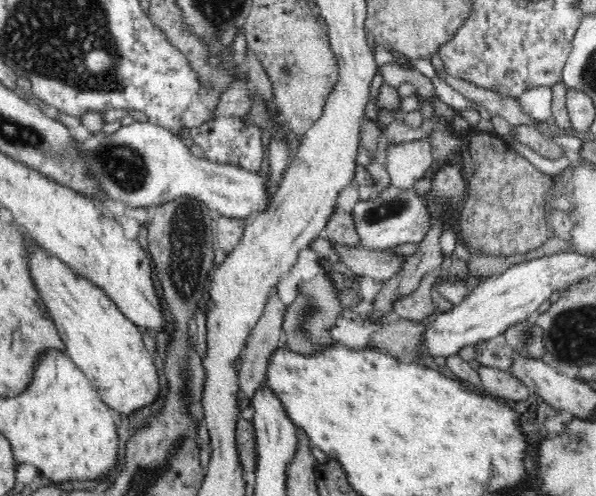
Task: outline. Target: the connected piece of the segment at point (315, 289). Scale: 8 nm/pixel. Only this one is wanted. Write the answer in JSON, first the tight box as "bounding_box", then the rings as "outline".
{"bounding_box":[280,268,343,355],"outline":[[[322,268],[320,273],[309,281],[302,281],[299,284],[297,297],[284,312],[280,344],[286,345],[288,349],[311,355],[334,342],[329,328],[335,323],[337,316],[343,311],[343,307],[326,272],[327,270]]]}

